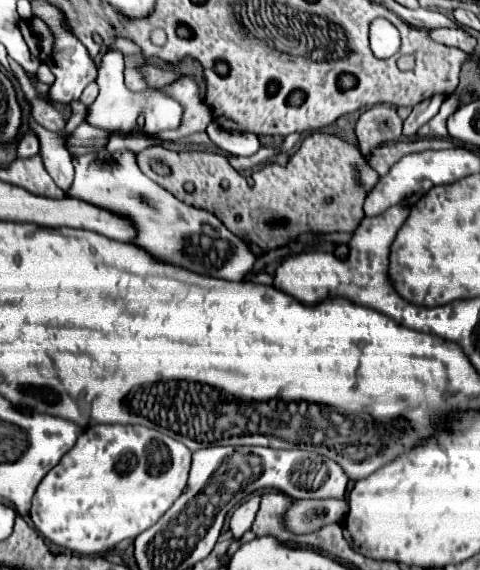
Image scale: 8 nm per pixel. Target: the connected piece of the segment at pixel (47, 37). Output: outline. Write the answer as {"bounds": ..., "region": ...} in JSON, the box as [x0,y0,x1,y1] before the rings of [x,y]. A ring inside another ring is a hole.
{"bounds":[29,17,53,61],"region":[[[39,17],[31,19],[29,29],[31,29],[31,35],[37,41],[37,47],[39,47],[39,59],[47,61],[47,57],[51,57],[51,53],[53,53],[51,29],[47,29],[47,23],[43,23],[43,19],[39,19]]]}

